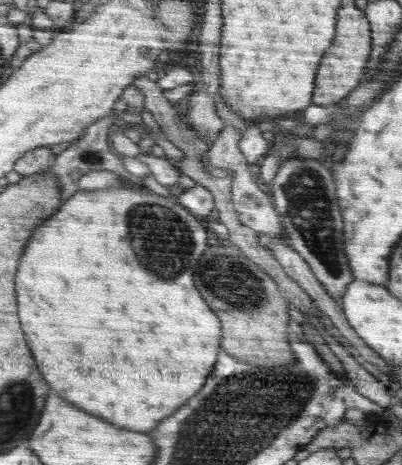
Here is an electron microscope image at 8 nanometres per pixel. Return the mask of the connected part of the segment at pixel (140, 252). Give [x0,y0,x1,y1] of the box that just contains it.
[19,188,221,432]

